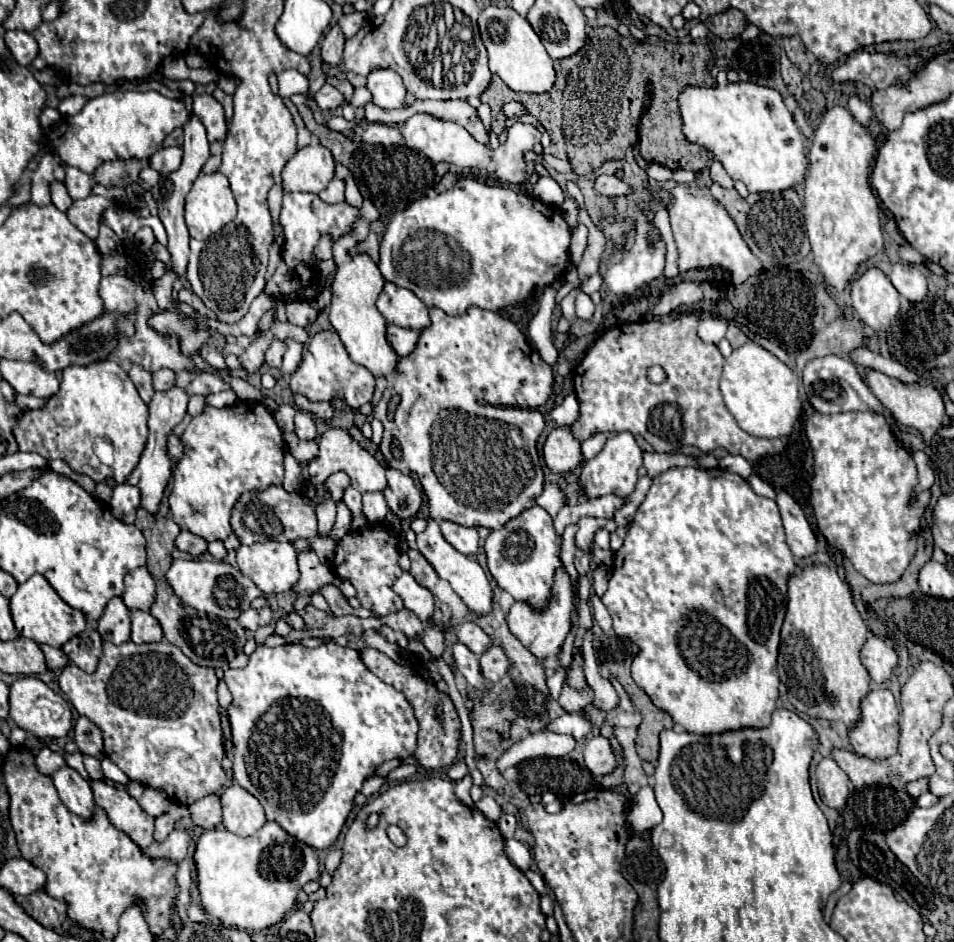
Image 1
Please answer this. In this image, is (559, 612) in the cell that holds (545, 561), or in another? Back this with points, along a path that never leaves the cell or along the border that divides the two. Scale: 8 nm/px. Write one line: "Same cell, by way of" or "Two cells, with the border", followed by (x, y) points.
Two cells, with the border (516, 601), (524, 601), (531, 608), (544, 610), (545, 606), (548, 605), (549, 598), (553, 595), (554, 575), (560, 569), (564, 569)

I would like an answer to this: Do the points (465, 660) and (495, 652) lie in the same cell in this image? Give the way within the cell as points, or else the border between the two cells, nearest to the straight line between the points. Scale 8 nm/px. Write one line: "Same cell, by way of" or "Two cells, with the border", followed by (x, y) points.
Two cells, with the border (478, 657), (479, 668), (482, 672), (482, 675), (485, 677), (487, 684)

